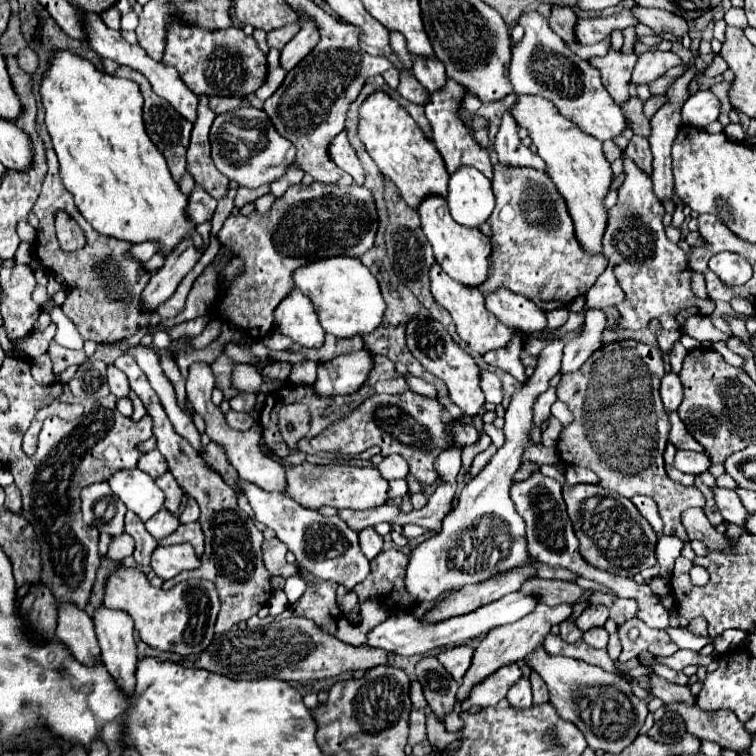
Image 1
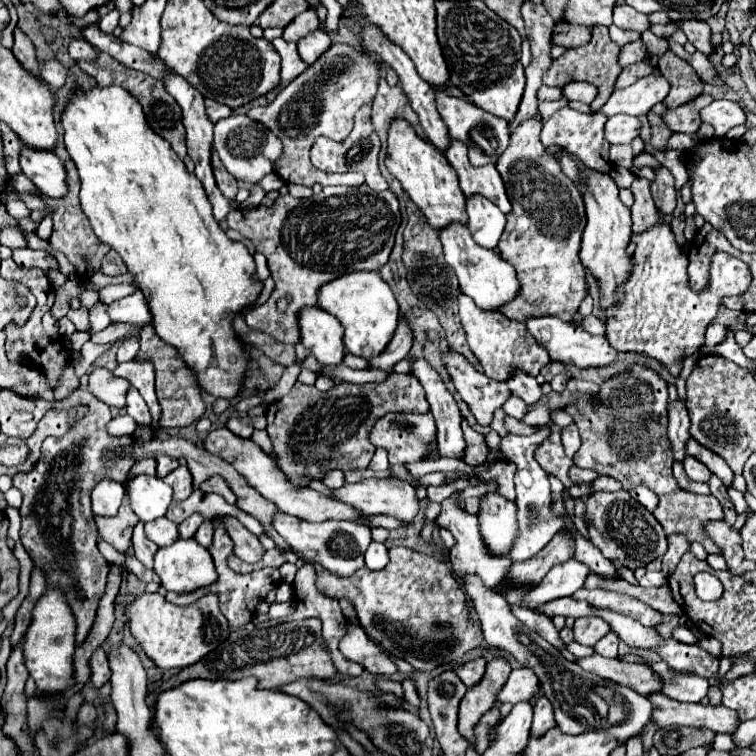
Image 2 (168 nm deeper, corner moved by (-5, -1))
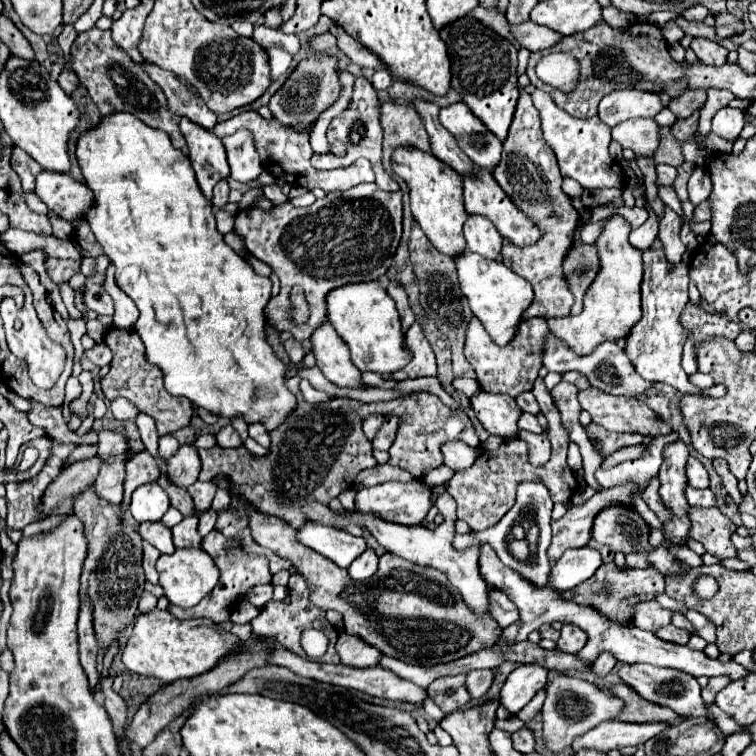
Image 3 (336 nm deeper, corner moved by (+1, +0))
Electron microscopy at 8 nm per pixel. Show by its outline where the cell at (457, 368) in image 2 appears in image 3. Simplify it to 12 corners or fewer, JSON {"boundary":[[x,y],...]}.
{"boundary":[[477,392],[471,406],[491,436],[519,434],[511,396]]}

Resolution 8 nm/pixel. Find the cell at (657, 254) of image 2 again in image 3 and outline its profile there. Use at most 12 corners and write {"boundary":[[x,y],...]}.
{"boundary":[[645,250],[643,318],[627,356],[651,382],[681,394],[697,388],[681,366],[689,266],[669,268],[663,250]]}

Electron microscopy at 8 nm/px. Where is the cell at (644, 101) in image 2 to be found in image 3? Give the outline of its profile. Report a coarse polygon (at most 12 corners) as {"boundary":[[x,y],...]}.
{"boundary":[[615,90],[599,104],[599,118],[617,126],[653,118],[663,104],[657,94]]}

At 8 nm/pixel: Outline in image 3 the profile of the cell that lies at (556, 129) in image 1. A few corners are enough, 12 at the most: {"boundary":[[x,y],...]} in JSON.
{"boundary":[[609,218],[601,272],[575,318],[547,320],[579,356],[641,320],[641,250]]}

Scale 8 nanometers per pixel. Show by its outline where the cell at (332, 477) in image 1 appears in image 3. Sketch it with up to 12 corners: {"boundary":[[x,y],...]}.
{"boundary":[[421,480],[357,492],[357,510],[417,526],[431,510]]}

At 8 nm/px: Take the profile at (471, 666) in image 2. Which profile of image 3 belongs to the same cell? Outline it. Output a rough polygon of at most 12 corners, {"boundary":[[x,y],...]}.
{"boundary":[[493,670],[467,674],[471,698],[483,698],[493,684]]}

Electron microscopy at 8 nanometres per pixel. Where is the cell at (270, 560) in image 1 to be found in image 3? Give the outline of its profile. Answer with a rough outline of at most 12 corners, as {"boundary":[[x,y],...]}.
{"boundary":[[165,472],[157,484],[167,492],[171,506],[193,516],[193,502],[183,488],[171,484]]}

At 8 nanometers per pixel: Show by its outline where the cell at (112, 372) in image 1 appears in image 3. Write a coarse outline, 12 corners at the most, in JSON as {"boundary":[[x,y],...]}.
{"boundary":[[143,416],[135,422],[139,426],[145,450],[159,464],[165,464],[157,452],[157,428],[153,418]]}

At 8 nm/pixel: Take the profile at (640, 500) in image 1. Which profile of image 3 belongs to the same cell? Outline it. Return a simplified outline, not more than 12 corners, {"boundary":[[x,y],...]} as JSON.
{"boundary":[[676,432],[652,439],[641,458],[595,472],[601,488],[627,480],[641,486],[659,472],[663,448]]}

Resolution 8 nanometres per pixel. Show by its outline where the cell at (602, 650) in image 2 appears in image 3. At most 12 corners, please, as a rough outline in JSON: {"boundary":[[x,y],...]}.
{"boundary":[[609,654],[599,656],[593,664],[593,674],[607,676],[617,660]]}

